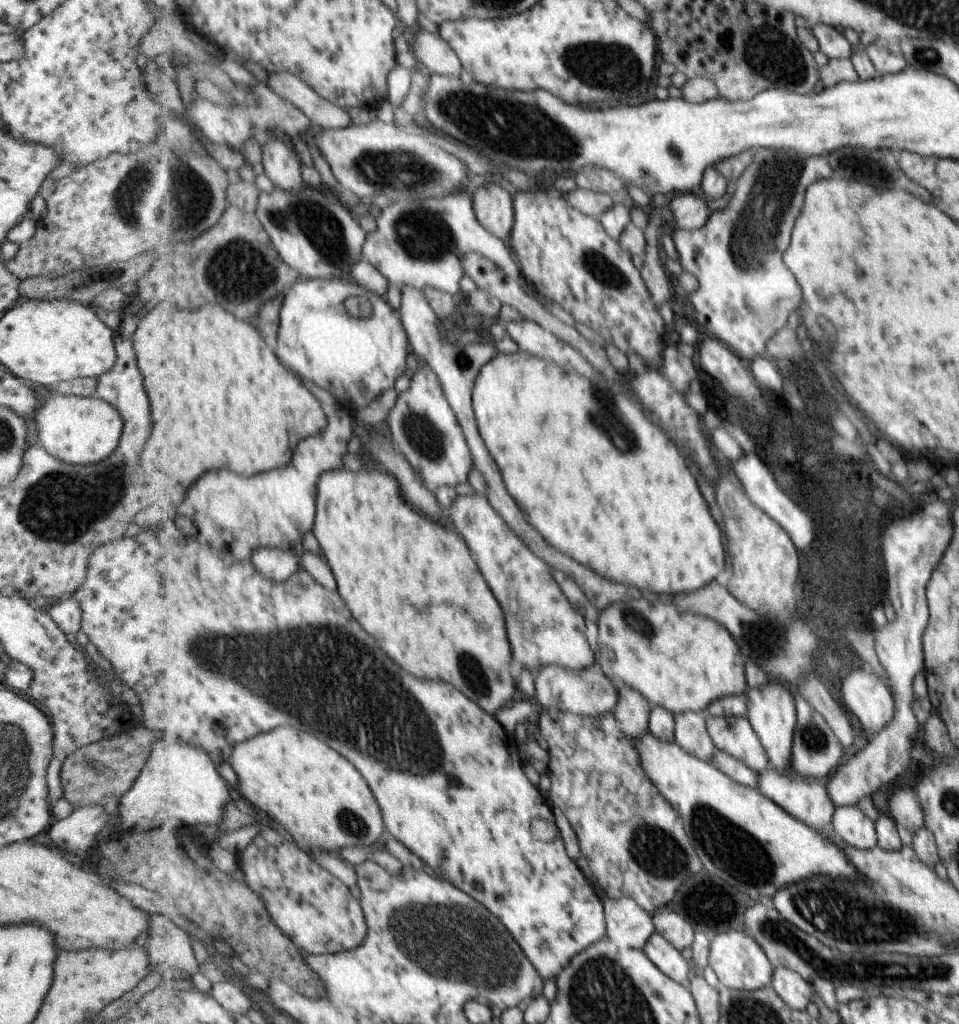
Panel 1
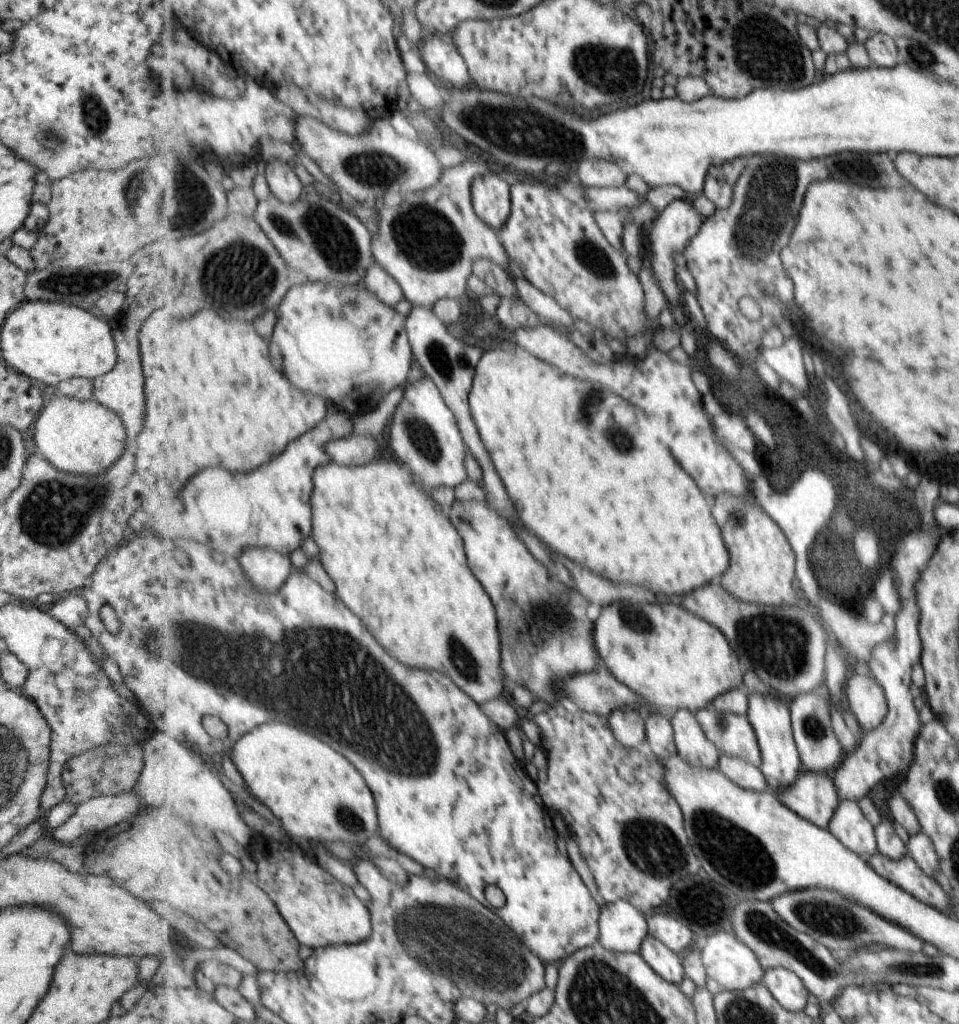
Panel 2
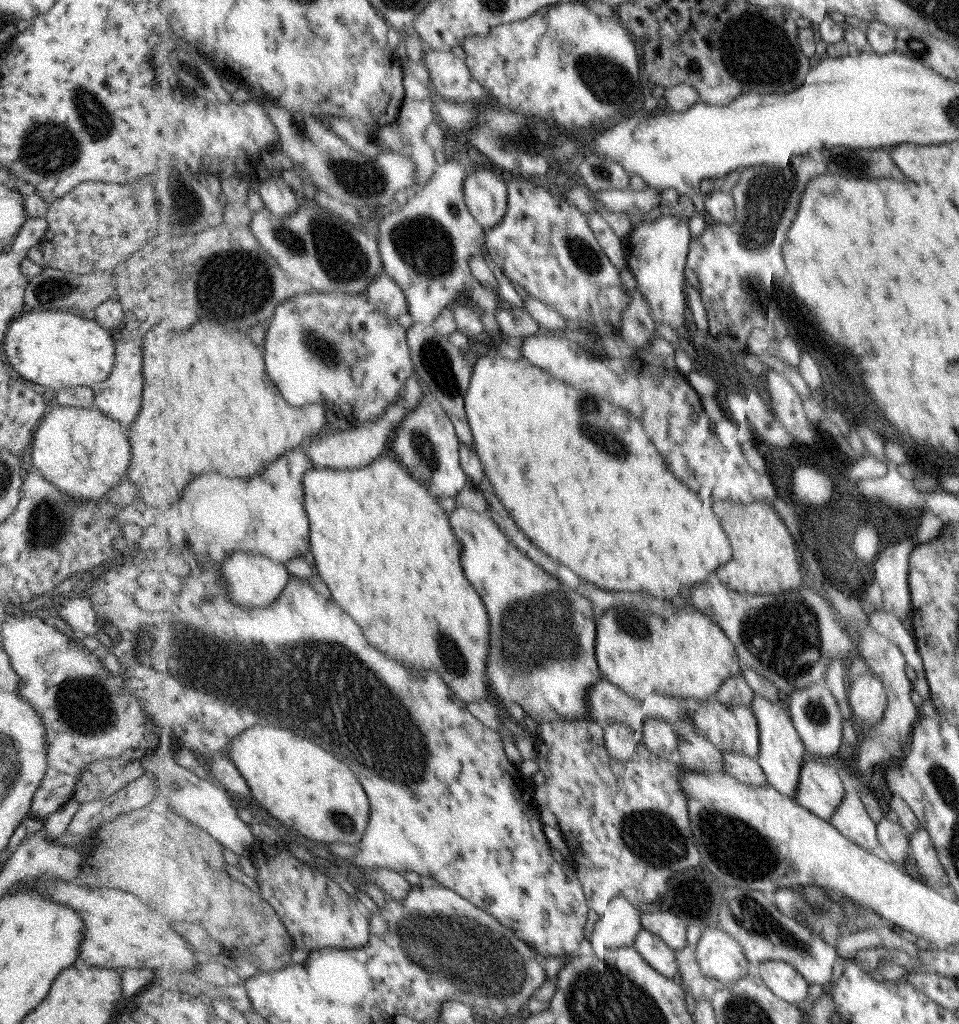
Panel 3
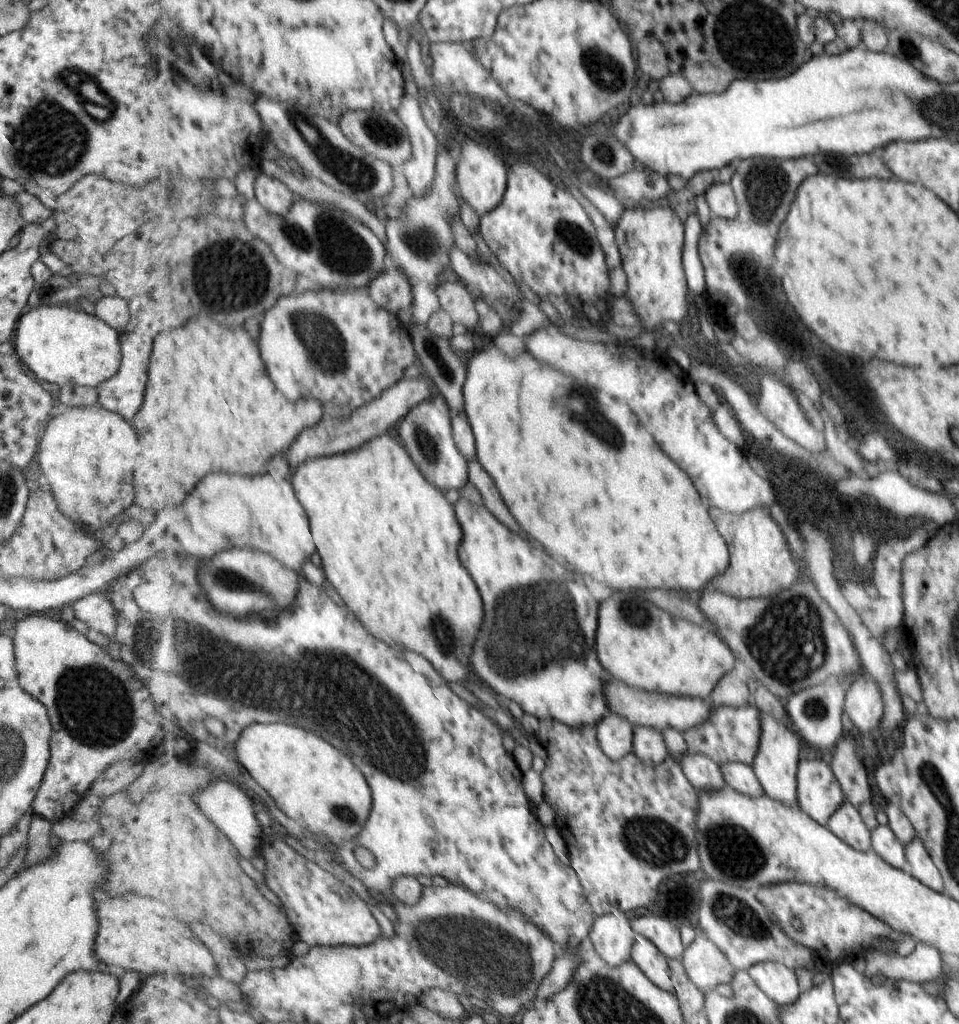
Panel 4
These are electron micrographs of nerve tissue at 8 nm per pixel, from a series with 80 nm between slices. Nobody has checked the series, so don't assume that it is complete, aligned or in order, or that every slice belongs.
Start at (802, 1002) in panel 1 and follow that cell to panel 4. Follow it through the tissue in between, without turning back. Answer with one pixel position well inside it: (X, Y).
(779, 982)

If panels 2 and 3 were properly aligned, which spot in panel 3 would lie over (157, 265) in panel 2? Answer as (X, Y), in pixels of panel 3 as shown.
(155, 272)

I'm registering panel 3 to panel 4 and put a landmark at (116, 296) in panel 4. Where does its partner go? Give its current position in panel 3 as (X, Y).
(111, 299)

